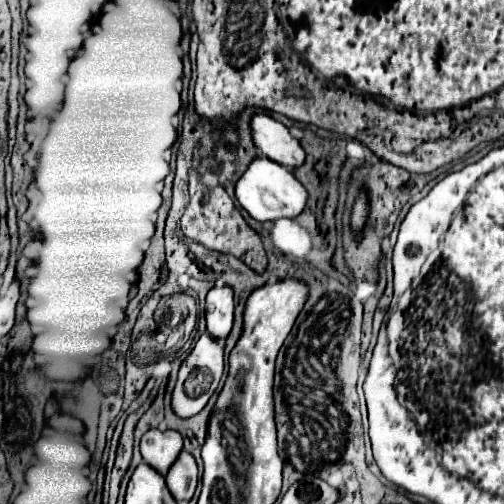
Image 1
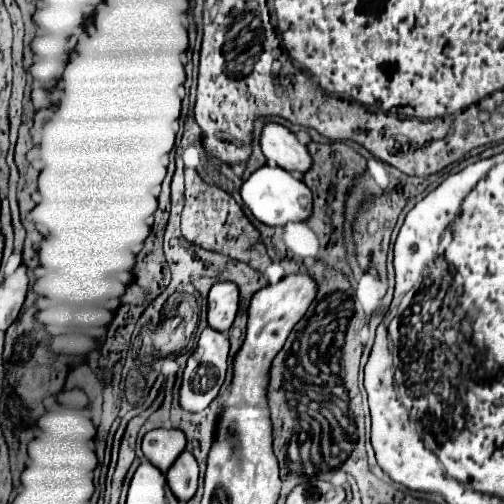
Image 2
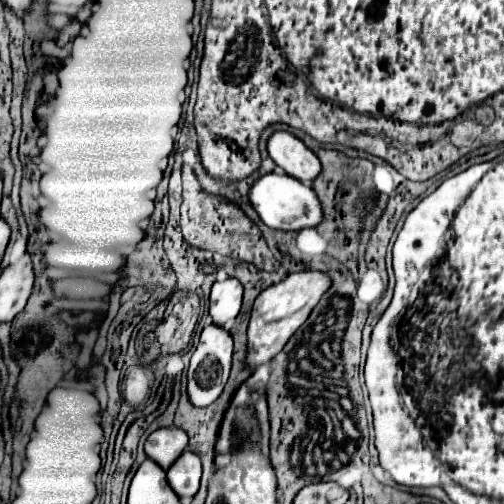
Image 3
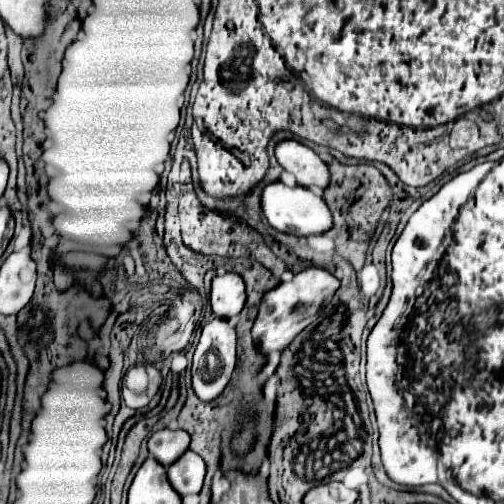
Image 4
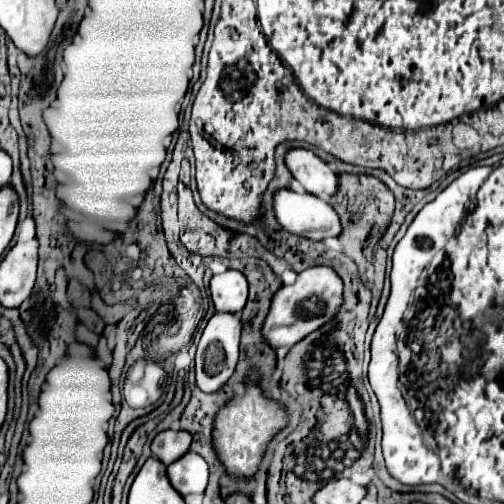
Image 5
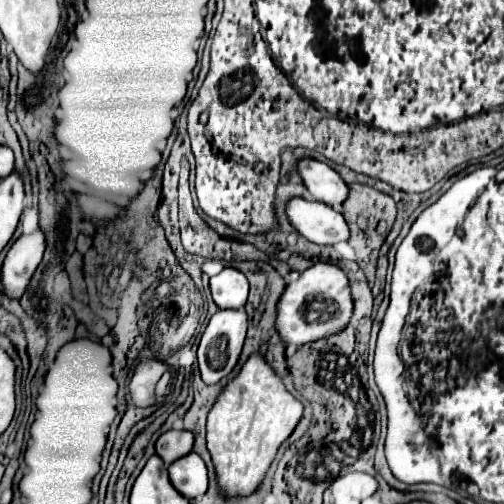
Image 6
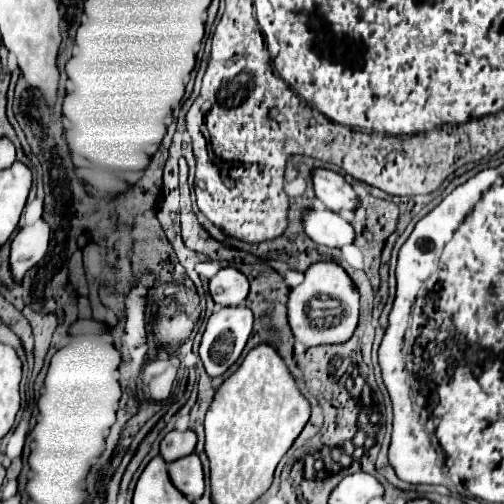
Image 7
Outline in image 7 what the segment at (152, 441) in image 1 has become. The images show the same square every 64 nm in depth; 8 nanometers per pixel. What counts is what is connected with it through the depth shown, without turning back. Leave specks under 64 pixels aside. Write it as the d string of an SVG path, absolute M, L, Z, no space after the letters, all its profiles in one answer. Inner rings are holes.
M172 430L160 442L160 456L166 462L174 462L178 458L192 454L194 448L196 448L196 434L192 430L186 430L186 432Z

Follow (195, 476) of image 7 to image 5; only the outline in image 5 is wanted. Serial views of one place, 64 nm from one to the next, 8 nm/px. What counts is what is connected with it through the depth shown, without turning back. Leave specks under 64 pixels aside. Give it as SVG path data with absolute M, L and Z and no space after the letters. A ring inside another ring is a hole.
M188 452L168 466L168 478L182 496L204 494L208 484L208 464L200 454Z

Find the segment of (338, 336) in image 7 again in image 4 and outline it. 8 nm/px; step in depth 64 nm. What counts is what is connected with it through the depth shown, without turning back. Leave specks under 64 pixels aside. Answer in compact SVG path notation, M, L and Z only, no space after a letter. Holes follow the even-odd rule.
M306 268L294 276L292 282L282 282L278 288L264 296L264 308L260 308L260 316L252 328L252 336L262 350L262 354L270 356L276 350L284 350L290 342L310 324L314 324L322 308L332 302L336 290L340 288L340 280L322 268Z

